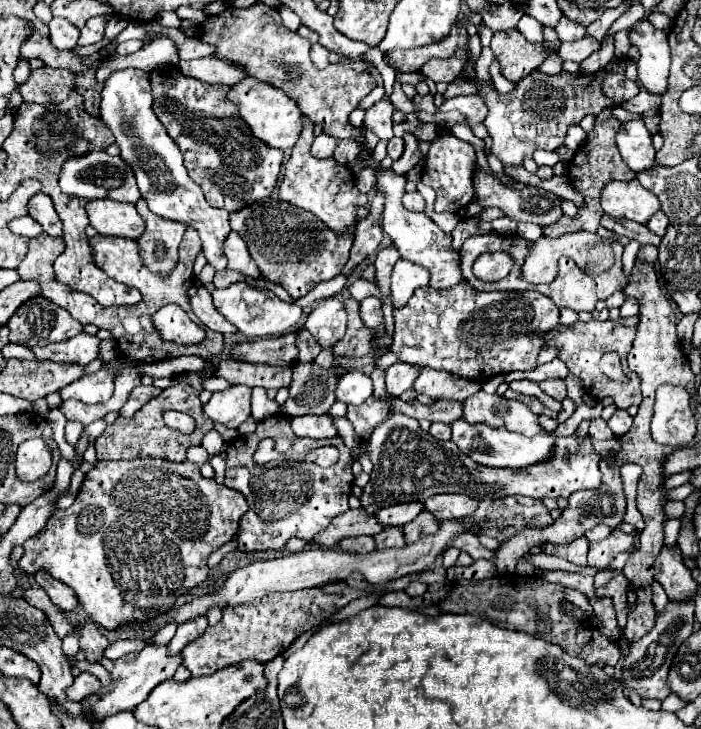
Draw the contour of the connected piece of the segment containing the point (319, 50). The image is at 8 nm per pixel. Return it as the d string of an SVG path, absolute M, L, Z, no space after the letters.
M319 43L311 47L310 57L319 69L324 69L329 64L329 51L325 47L321 47Z

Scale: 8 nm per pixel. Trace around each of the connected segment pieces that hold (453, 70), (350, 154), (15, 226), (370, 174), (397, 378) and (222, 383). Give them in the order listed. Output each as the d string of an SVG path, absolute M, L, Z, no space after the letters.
M457 53L453 59L429 59L421 71L427 79L435 81L435 83L451 83L461 75L461 65L465 63L465 53Z
M339 141L333 159L341 165L347 165L351 161L355 161L359 155L359 145L355 145L355 141Z
M29 215L17 218L10 222L10 229L22 236L33 238L39 235L43 229L37 221L33 221Z
M363 168L361 173L355 177L355 186L363 194L370 192L375 187L375 184L376 175L372 169Z
M397 361L395 365L391 365L385 373L387 391L391 393L391 397L399 397L403 391L411 389L415 379L419 377L419 371L421 371L419 365L409 365L405 361Z
M215 376L203 377L203 388L211 392L222 391L231 386L231 384L223 378Z

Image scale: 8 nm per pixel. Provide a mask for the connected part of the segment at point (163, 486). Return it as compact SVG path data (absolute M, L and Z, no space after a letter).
M139 457L139 459L131 459L131 461L99 461L95 465L93 471L89 471L85 475L85 481L79 489L79 495L75 499L75 503L69 509L59 509L53 513L53 517L47 521L45 529L31 537L31 541L27 541L25 547L25 555L19 561L19 567L33 575L39 569L45 569L47 573L51 573L57 581L65 583L67 587L73 589L73 593L79 599L79 605L85 609L85 613L103 629L107 631L115 631L123 625L135 625L135 623L147 623L151 619L157 619L159 615L165 615L169 609L173 609L175 601L189 593L193 587L197 587L199 583L203 583L209 575L209 567L207 567L207 557L217 551L219 547L223 547L225 543L233 541L239 529L239 519L243 517L243 513L247 511L247 501L241 497L241 493L235 493L235 489L227 489L225 485L217 483L215 479L205 479L199 471L197 463L173 463L167 459L155 459L155 457Z

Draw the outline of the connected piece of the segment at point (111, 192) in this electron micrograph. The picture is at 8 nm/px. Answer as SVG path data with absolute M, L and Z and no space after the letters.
M105 151L87 153L87 157L73 157L71 161L67 161L67 165L63 165L59 185L65 193L71 193L71 195L77 195L83 199L111 197L115 201L137 203L137 199L141 197L131 167L121 157L111 157Z

